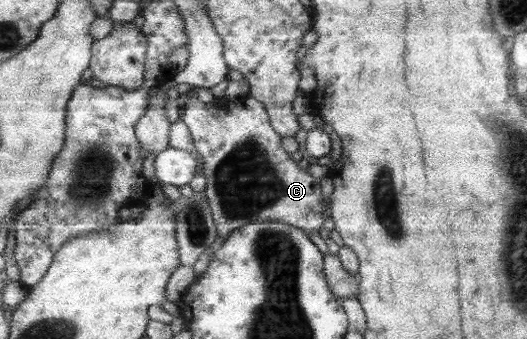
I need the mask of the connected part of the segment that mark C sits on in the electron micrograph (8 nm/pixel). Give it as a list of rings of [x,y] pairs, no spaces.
[[[194,92],[189,96],[190,100],[186,104],[182,118],[190,125],[195,146],[205,162],[204,173],[208,180],[205,193],[211,200],[220,236],[227,239],[234,231],[246,225],[268,220],[298,226],[306,229],[308,233],[320,232],[326,222],[323,205],[327,203],[330,207],[328,198],[320,190],[322,184],[319,184],[319,179],[312,176],[309,168],[302,168],[300,162],[296,162],[292,154],[284,148],[282,136],[274,128],[266,104],[250,95],[236,101],[218,99],[212,103],[202,102]]]

